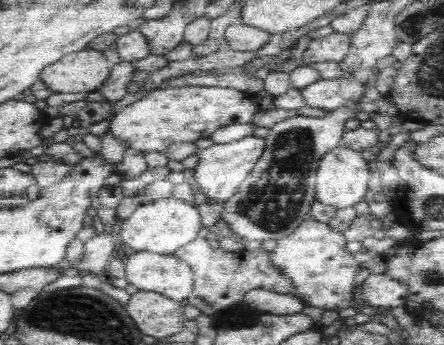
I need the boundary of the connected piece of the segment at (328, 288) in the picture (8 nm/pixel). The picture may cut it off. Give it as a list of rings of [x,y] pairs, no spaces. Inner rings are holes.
[[[311,219],[297,227],[289,237],[277,242],[269,260],[271,266],[291,282],[287,295],[295,297],[304,306],[350,312],[349,305],[354,299],[353,277],[361,268],[347,251],[343,234],[332,231],[326,223]]]

